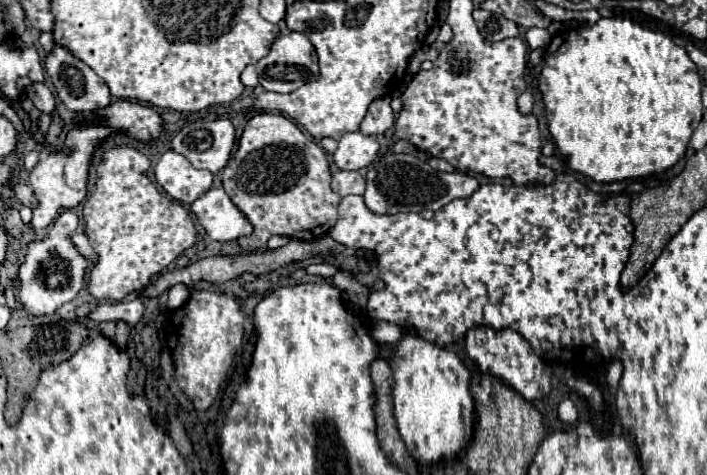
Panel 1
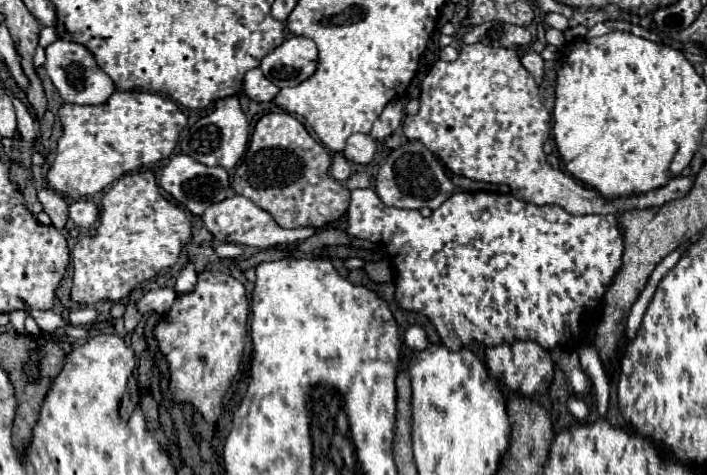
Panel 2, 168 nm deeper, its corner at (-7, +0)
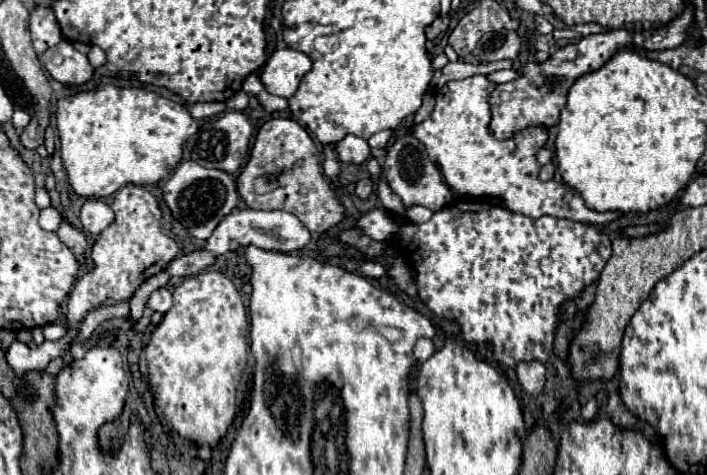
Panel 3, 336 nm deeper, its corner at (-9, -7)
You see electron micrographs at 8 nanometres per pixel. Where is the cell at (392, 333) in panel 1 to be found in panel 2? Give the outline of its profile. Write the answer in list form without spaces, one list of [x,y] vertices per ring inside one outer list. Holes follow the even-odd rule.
[[[412,325],[412,327],[408,327],[408,329],[404,331],[402,341],[404,341],[410,349],[414,349],[414,351],[424,349],[424,347],[426,347],[426,343],[428,343],[428,341],[426,341],[424,331],[422,331],[420,327],[416,327],[416,325]]]

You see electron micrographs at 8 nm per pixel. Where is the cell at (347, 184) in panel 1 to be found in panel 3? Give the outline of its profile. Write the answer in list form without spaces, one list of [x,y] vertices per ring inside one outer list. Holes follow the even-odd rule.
[[[364,178],[364,180],[358,180],[358,182],[356,182],[356,188],[354,188],[354,194],[356,194],[358,198],[366,200],[366,198],[368,198],[368,196],[372,194],[372,190],[374,190],[374,184],[372,184],[372,180]]]

